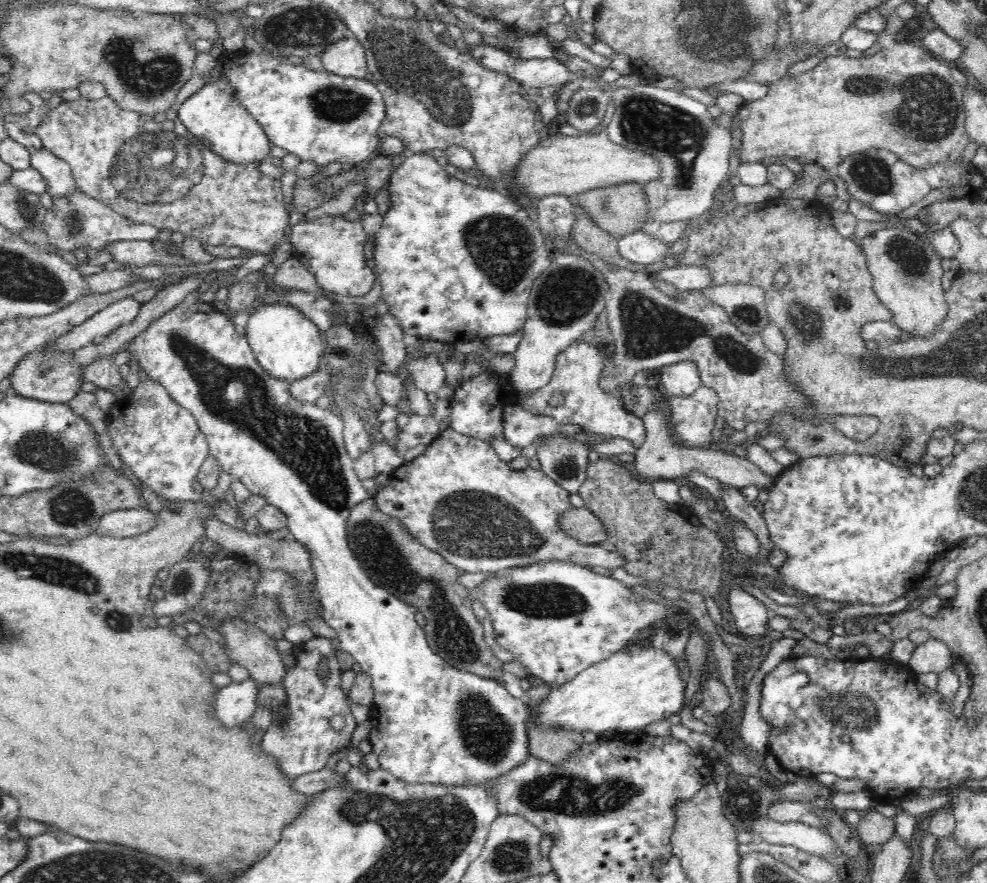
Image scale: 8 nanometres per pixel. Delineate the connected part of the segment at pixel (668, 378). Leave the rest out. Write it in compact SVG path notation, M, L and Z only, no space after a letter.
M691 361L678 362L662 369L661 388L666 396L688 397L702 386L700 370Z

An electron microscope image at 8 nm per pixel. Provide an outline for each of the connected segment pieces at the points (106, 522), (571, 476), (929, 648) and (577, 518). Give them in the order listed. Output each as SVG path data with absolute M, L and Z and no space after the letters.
M146 507L114 511L105 514L98 523L95 532L108 536L138 536L152 530L158 524L158 513Z
M561 432L542 434L538 439L543 440L540 442L535 455L540 462L540 470L569 493L578 493L579 488L584 484L591 464L589 460L590 447L593 447L579 442L574 435L562 434Z
M930 638L913 650L908 668L916 675L926 674L926 672L942 674L944 671L950 670L956 661L957 657L946 643Z
M572 506L568 510L562 510L560 520L558 520L558 529L564 531L568 537L587 545L594 545L608 539L606 527L586 506Z

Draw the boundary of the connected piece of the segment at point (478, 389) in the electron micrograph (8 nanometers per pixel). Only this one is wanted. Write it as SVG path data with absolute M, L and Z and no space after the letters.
M496 372L474 374L460 382L451 401L450 428L464 436L486 442L498 457L508 464L515 462L521 456L521 449L511 446L504 436L503 410L506 404L519 404L516 393L511 387L508 375Z

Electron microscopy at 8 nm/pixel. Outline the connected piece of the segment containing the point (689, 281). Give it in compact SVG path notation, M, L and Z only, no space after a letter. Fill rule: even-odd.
M678 266L665 268L650 275L652 284L657 286L659 282L674 284L679 290L702 290L712 282L710 271L706 267Z

